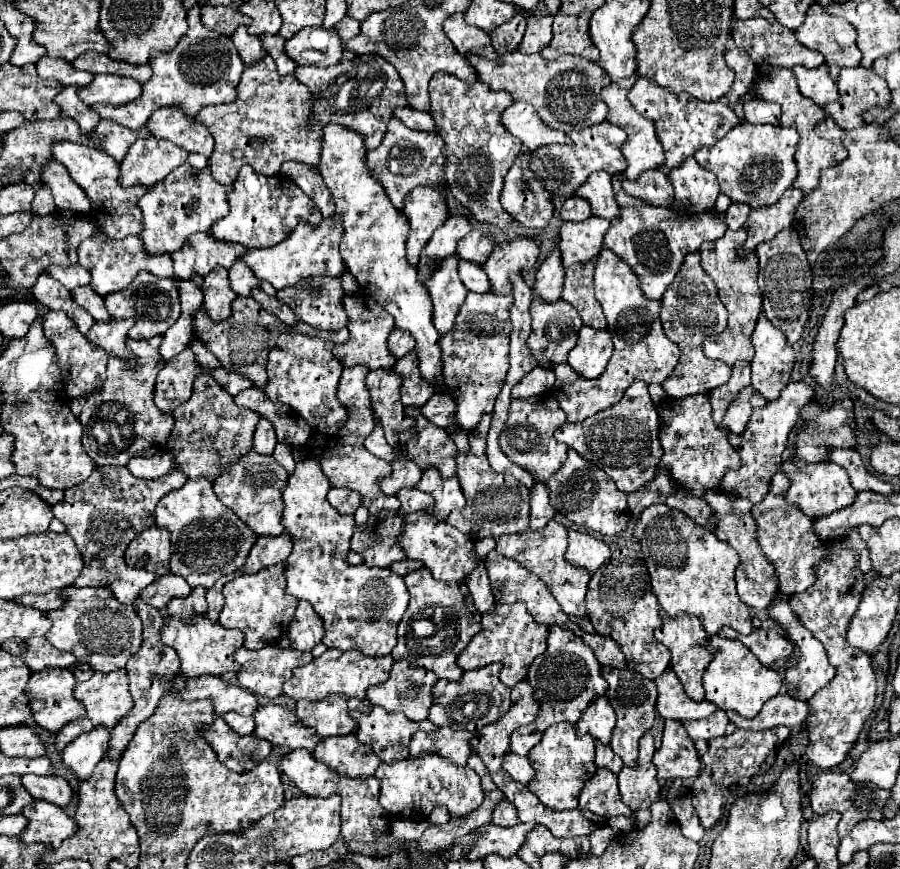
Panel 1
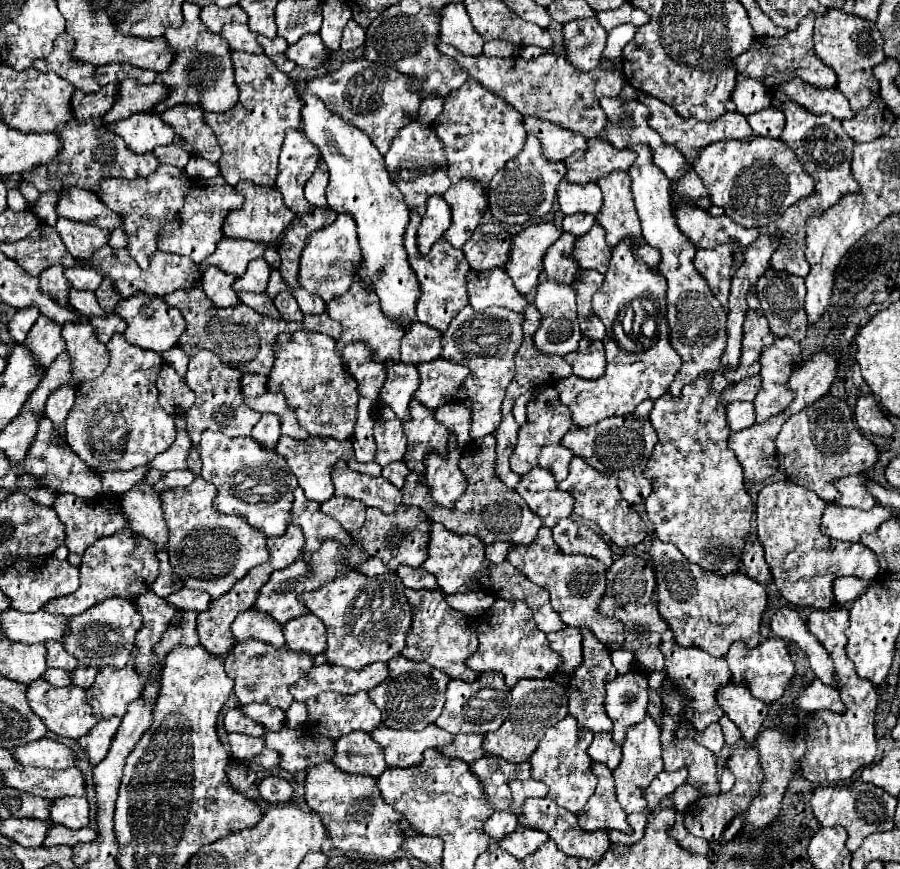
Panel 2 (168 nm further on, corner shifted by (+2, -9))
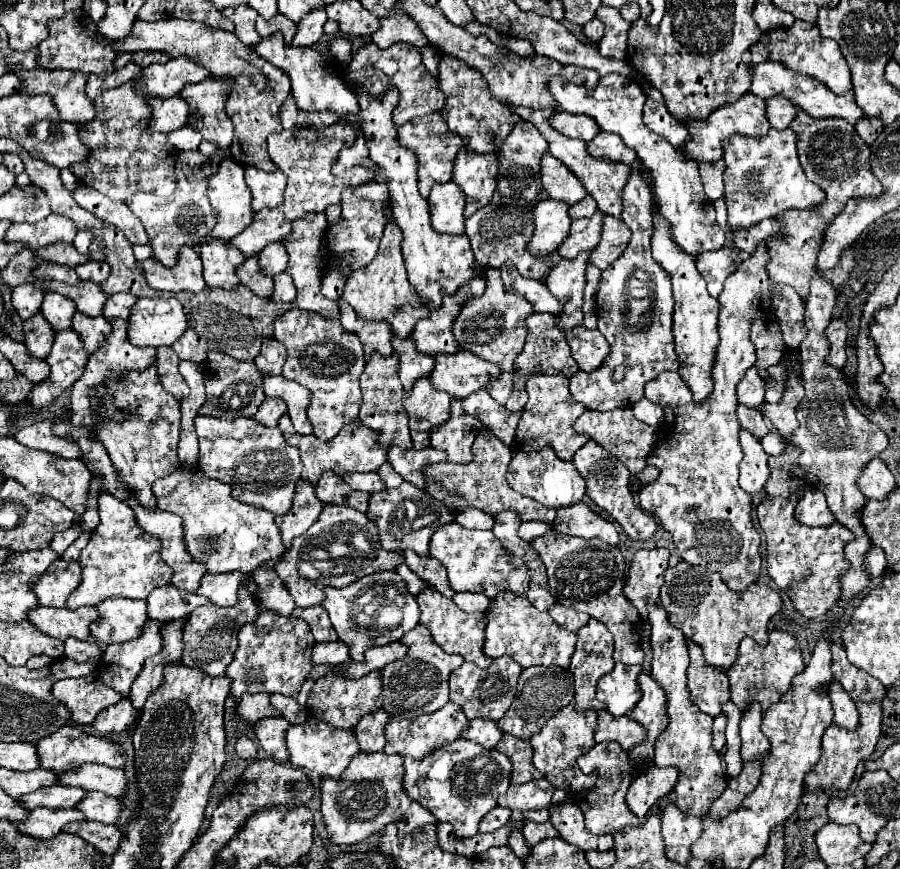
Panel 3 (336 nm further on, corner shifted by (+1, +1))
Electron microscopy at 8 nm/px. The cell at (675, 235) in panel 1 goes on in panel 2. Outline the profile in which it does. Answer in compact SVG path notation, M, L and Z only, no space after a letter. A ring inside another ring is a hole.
M612 171L612 175L606 175L604 179L598 179L596 181L602 189L602 207L596 215L596 221L606 229L606 243L610 247L616 247L616 243L620 243L624 237L632 237L634 243L636 243L636 253L638 257L650 265L652 269L656 269L658 261L660 261L660 253L646 245L646 241L642 239L642 233L640 233L640 221L638 221L638 215L636 215L636 209L634 209L634 203L632 203L632 191L630 191L630 179L628 179L628 173L626 171Z

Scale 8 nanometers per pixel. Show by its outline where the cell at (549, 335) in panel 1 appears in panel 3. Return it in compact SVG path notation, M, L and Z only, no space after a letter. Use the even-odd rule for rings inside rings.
M581 253L573 261L561 259L545 277L545 285L551 291L557 301L563 303L563 313L557 315L557 327L567 333L569 329L565 327L569 319L569 309L581 309L583 303L583 287L585 287L585 265L587 265L589 253Z

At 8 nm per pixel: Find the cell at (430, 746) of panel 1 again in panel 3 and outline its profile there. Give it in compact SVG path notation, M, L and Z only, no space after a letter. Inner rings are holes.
M473 719L469 723L469 729L465 733L461 733L461 737L479 743L485 749L493 749L497 745L497 741L503 737L503 733L489 719Z

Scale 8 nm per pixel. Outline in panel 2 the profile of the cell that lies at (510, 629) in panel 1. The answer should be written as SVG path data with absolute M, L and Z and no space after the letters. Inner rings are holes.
M496 599L494 605L478 619L478 651L468 659L468 667L474 671L500 671L506 677L506 685L512 687L520 679L552 677L562 659L548 647L546 635L536 627L532 611L524 601Z

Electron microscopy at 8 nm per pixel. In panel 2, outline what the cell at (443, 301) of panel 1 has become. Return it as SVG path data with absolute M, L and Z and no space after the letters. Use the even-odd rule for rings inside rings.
M410 211L408 231L404 233L404 247L408 251L408 261L410 261L412 271L418 277L418 283L420 283L420 297L416 303L416 319L434 327L436 331L444 333L448 329L448 323L456 315L456 311L460 311L468 305L466 273L470 271L470 265L464 257L464 251L452 247L444 239L438 239L432 245L432 249L428 251L428 255L420 255L420 251L416 251L416 227L420 225L420 219L422 217L416 211Z

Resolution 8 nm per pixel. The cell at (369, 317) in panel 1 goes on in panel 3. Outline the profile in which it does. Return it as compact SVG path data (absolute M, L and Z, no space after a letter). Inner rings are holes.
M393 221L389 225L385 225L379 253L375 255L371 265L367 265L365 269L359 269L357 273L353 273L347 279L345 289L339 299L349 303L355 309L359 319L387 323L391 327L393 335L399 339L407 339L411 335L417 319L429 315L429 309L413 293L413 289L407 281L407 271L405 271L403 257L401 257L401 231L397 229L397 225Z

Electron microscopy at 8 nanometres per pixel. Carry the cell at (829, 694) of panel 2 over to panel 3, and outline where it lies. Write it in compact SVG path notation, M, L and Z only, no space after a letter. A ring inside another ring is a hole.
M833 681L827 689L827 695L833 703L833 711L835 711L835 723L841 727L849 727L855 729L857 727L857 709L855 703L851 701L851 697L845 693L845 689L841 689L841 685L837 685L837 681Z

